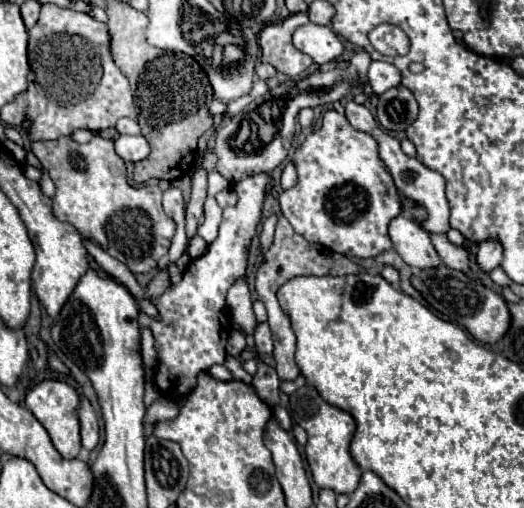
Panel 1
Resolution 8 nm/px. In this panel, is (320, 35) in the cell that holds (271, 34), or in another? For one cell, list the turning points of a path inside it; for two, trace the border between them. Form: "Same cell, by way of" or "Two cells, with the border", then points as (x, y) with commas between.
Two cells, with the border (310, 21), (295, 30), (292, 41), (295, 48), (310, 56), (316, 67)

